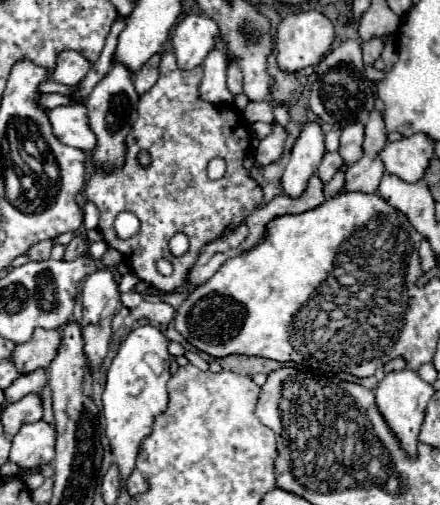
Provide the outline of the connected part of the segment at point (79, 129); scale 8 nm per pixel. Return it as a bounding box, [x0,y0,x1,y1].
[50,104,98,152]

